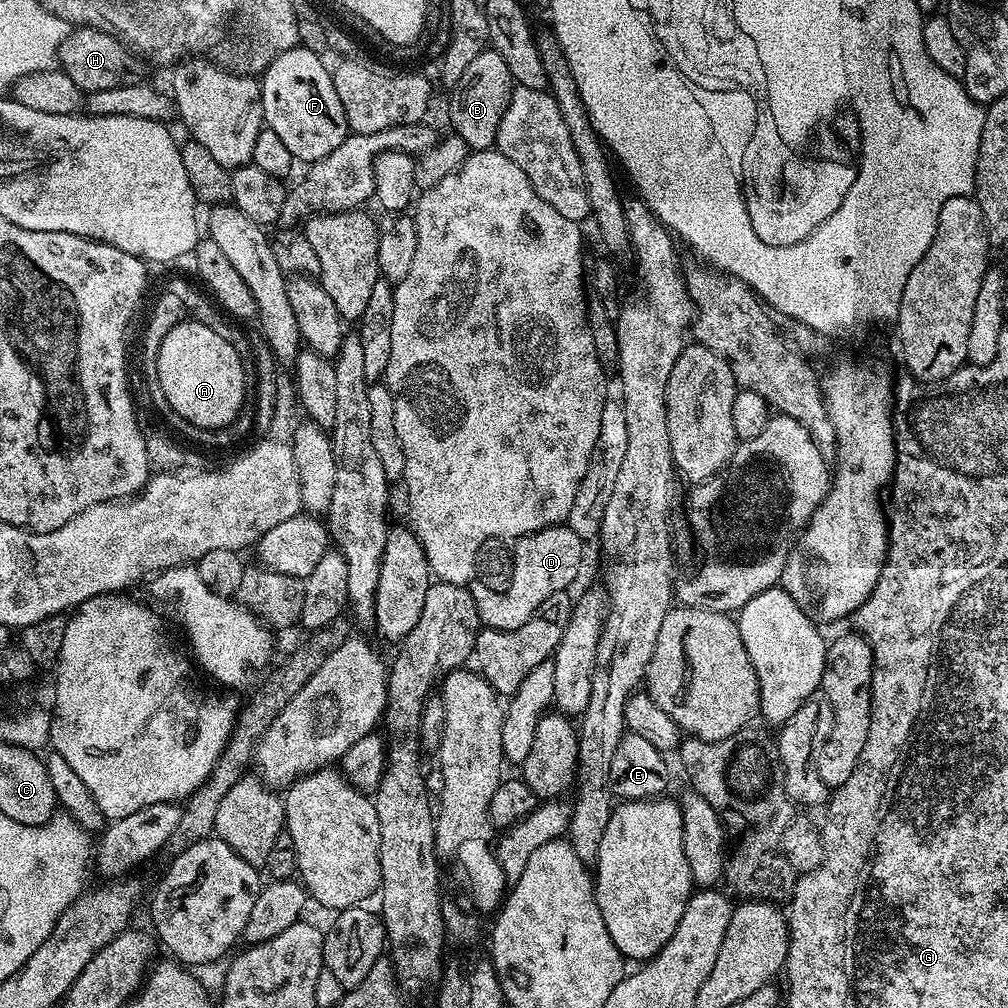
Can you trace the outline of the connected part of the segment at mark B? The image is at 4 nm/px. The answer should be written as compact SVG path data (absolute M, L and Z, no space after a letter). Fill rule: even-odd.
M489 46L478 58L473 58L470 67L462 73L462 78L450 89L447 97L450 112L451 131L462 139L468 149L487 152L498 138L498 126L502 126L502 114L510 102L514 81L502 54Z

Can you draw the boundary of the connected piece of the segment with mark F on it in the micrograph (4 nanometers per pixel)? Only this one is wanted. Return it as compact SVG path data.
M297 46L278 54L259 77L265 125L282 138L296 162L326 158L330 150L338 150L350 135L342 102L334 91L329 65L320 60L323 60L321 53Z

